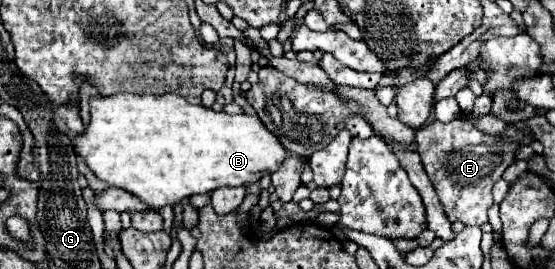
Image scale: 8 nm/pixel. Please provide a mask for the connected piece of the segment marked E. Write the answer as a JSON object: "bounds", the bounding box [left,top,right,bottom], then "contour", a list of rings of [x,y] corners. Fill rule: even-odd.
{"bounds":[417,116,531,226],"contour":[[[459,116],[447,124],[433,118],[417,132],[417,146],[423,168],[431,178],[451,222],[461,220],[463,224],[475,226],[487,222],[487,210],[493,206],[491,188],[515,162],[515,152],[521,146],[531,144],[529,132],[529,128],[519,130],[509,124],[505,128],[505,136],[489,136],[481,132],[467,116]]]}

